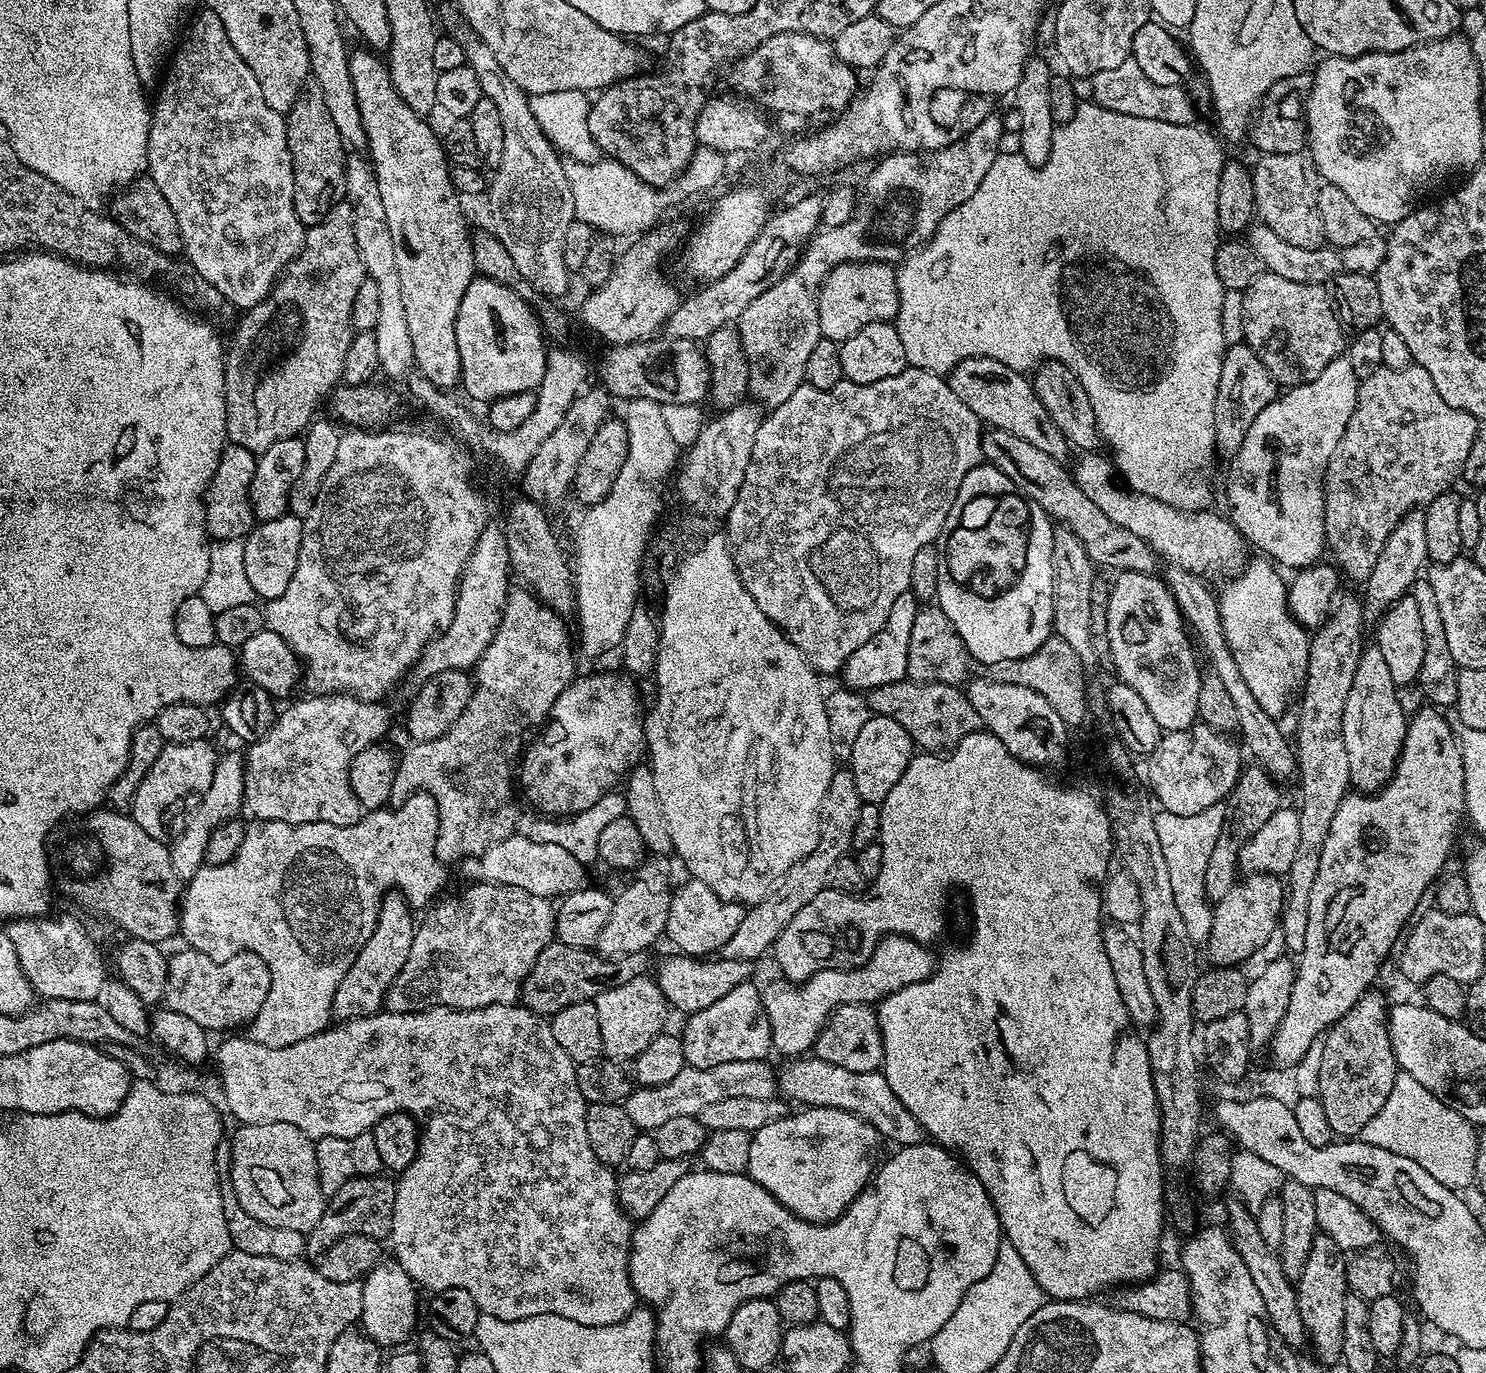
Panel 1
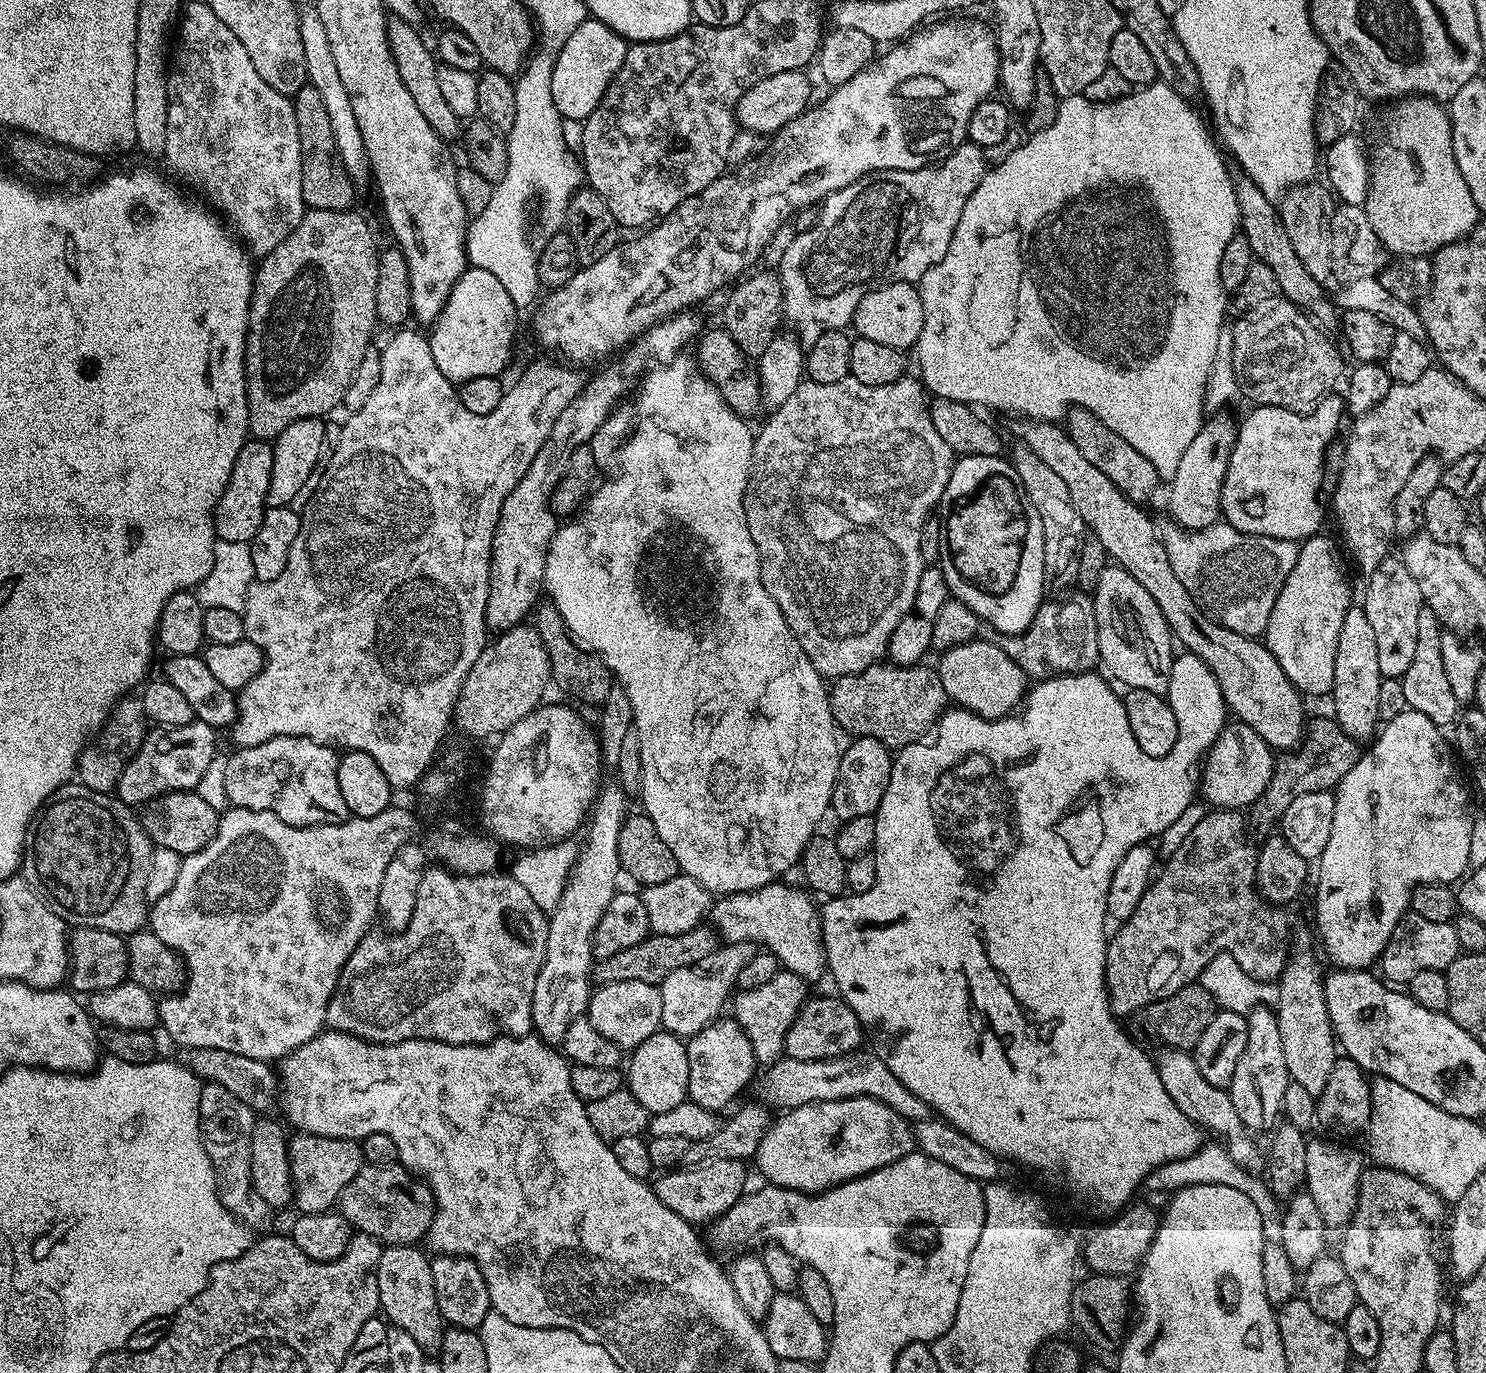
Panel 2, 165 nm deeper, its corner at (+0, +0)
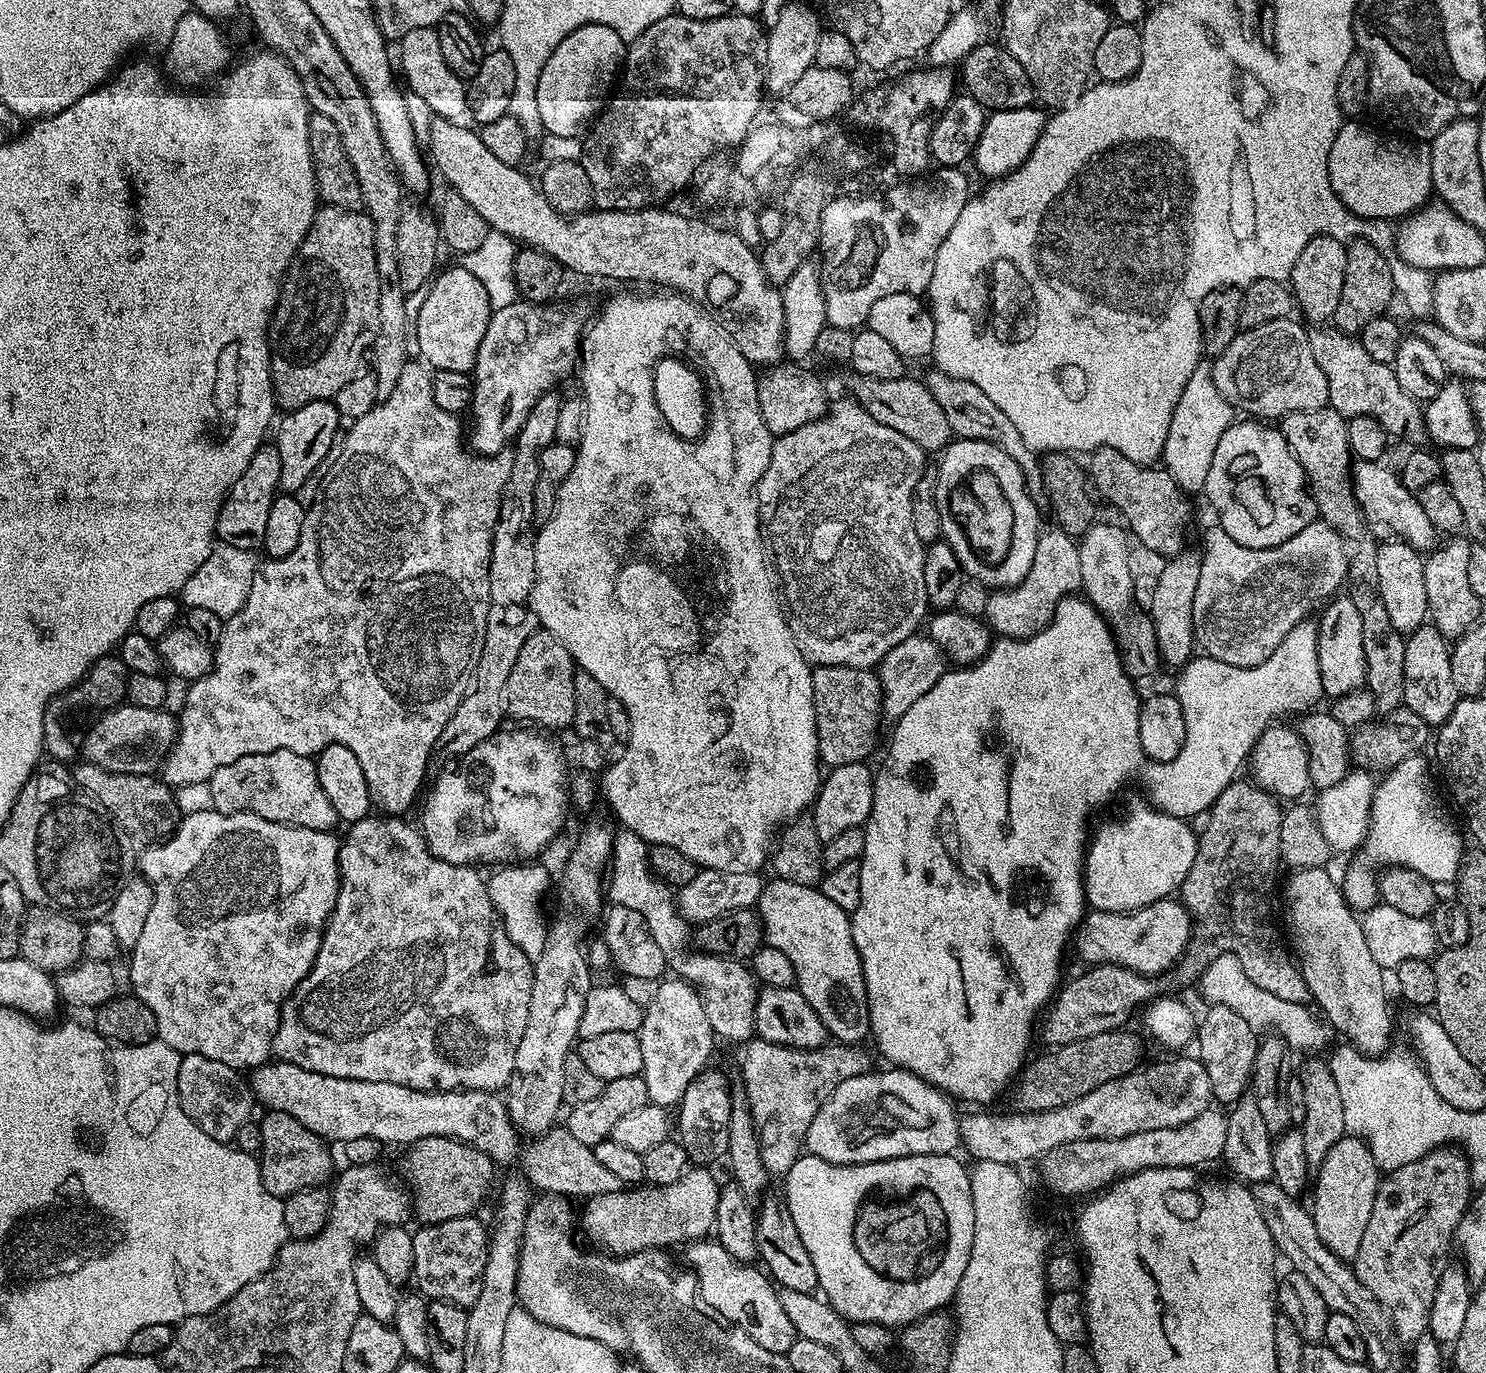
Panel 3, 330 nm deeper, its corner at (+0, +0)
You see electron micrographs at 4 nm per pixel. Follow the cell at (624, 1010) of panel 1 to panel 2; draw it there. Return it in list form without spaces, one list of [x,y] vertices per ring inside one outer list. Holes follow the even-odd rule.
[[[610,982],[599,985],[589,995],[588,1021],[622,1050],[633,1050],[662,1028],[662,994],[650,982]]]

